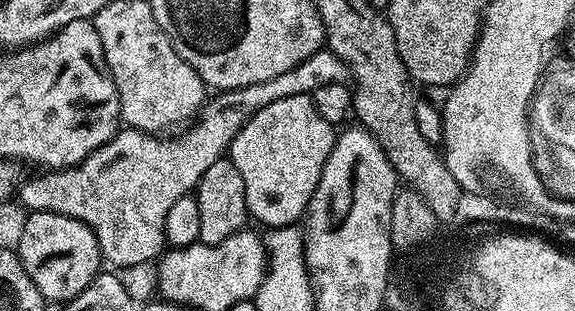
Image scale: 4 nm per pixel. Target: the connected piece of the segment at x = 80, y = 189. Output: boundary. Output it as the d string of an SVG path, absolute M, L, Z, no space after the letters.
M321 48L305 63L297 63L297 67L277 75L277 79L265 79L265 83L253 83L244 89L219 91L204 104L198 118L186 126L178 135L156 135L142 133L140 129L130 127L120 128L109 143L97 147L79 165L72 169L52 169L40 172L40 177L24 180L17 190L17 201L24 205L24 210L40 213L49 211L57 215L69 215L81 223L85 223L93 231L99 244L102 260L116 270L131 269L134 265L143 265L146 261L154 262L164 252L165 218L177 199L188 196L199 184L201 175L213 167L213 163L224 160L225 154L231 148L231 140L241 131L241 127L261 107L269 107L277 99L289 99L293 95L310 95L317 91L317 87L326 87L329 83L347 85L349 74L347 65L333 55L329 48Z

